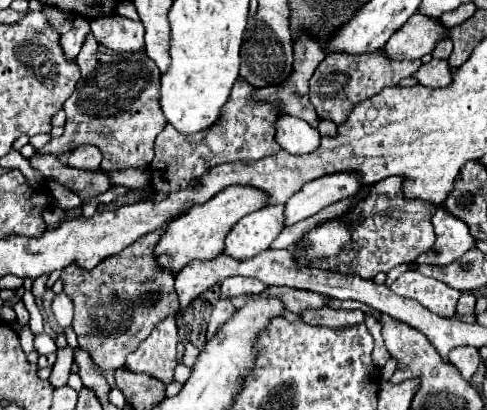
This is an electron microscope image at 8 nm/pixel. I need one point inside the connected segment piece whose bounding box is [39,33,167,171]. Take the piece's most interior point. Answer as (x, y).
(115, 105)

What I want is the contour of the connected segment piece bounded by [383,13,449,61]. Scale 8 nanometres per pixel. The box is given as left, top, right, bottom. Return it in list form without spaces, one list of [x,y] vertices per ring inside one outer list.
[[[415,13],[407,19],[403,29],[389,37],[389,41],[383,45],[383,51],[393,61],[421,59],[423,55],[431,53],[435,43],[447,33],[449,31],[441,25],[441,21]]]

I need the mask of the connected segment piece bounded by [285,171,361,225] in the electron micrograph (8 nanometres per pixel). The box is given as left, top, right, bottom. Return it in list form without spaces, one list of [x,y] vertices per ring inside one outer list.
[[[339,171],[309,181],[285,203],[287,225],[307,219],[327,205],[355,195],[359,189],[361,189],[361,173],[351,171]]]

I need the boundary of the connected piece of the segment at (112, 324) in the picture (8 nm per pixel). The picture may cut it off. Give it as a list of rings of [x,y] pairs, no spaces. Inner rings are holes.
[[[163,223],[159,229],[147,233],[145,237],[141,237],[139,241],[135,241],[133,245],[123,249],[121,253],[103,259],[93,269],[79,269],[79,265],[69,265],[61,273],[61,281],[65,285],[63,291],[71,297],[73,305],[75,305],[73,329],[77,333],[79,347],[89,351],[91,359],[95,361],[95,365],[99,369],[113,369],[115,371],[115,369],[123,367],[125,357],[129,353],[133,353],[145,337],[149,337],[149,333],[153,331],[153,327],[159,321],[163,321],[167,315],[177,315],[179,313],[179,297],[177,297],[175,287],[173,287],[175,273],[171,273],[171,269],[159,267],[159,263],[155,259],[155,253],[153,253],[155,245],[159,243],[159,239],[161,239],[161,235],[165,233],[167,227],[169,225]]]

